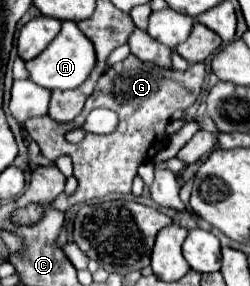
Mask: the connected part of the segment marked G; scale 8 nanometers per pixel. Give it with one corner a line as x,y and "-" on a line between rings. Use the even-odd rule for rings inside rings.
129,54
123,62
117,62
113,68
109,68
99,80
93,90
93,94
87,98
81,116
77,116
73,122
55,122
49,114
39,118
29,118
25,122
25,130
34,140
41,154
55,160
57,156
71,156
75,166
75,178
77,188
69,196
65,194
65,200
53,200
51,208
57,208
61,212
67,212
75,204
89,204
89,200
101,198
105,194
129,194
131,182
137,174
137,168
155,158
159,150
163,150
169,142
167,136
167,124
175,110
185,110
185,106
191,106
203,86
205,76
205,64
191,64
185,72
173,70
173,68
159,68
155,64
147,64
139,60
137,56
-
93,108
109,108
119,116
119,124
111,134
87,134
79,144
69,144
65,140
65,132
71,128
77,128
85,122
85,116

